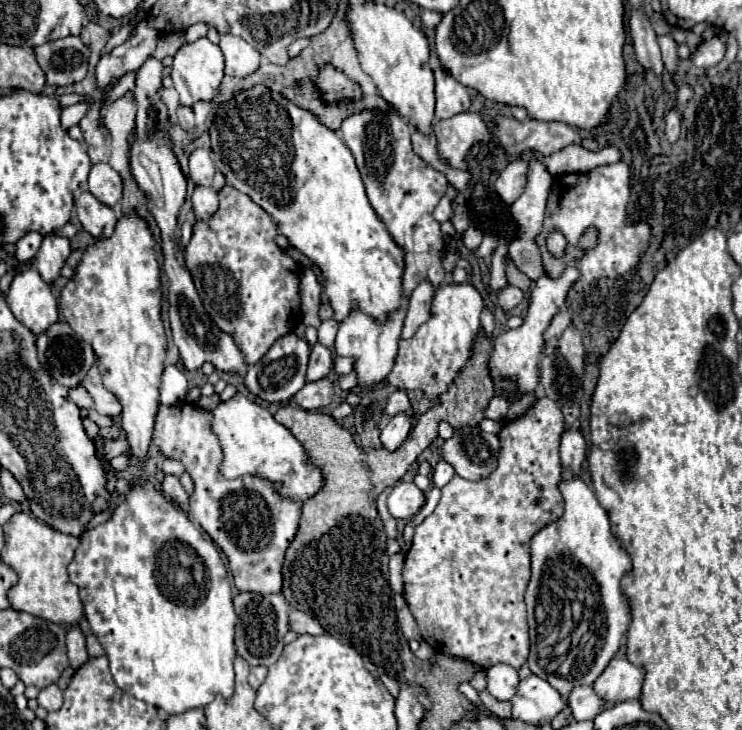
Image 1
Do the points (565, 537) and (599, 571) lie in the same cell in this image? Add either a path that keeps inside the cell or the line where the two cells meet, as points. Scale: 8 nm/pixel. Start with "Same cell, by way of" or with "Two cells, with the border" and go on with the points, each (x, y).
Same cell, by way of (590, 546), (607, 567)

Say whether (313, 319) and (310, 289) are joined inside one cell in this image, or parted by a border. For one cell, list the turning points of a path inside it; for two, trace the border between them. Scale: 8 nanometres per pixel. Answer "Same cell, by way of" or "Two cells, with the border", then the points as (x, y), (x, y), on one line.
Same cell, by way of (307, 299)

